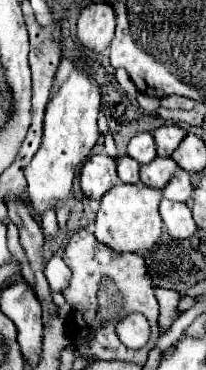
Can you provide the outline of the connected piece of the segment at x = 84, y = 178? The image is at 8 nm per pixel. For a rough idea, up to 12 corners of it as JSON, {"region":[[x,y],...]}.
{"region":[[92,155],[80,171],[86,197],[100,199],[118,183],[116,161]]}

